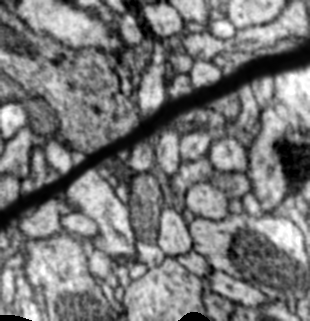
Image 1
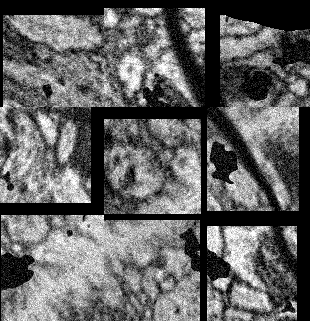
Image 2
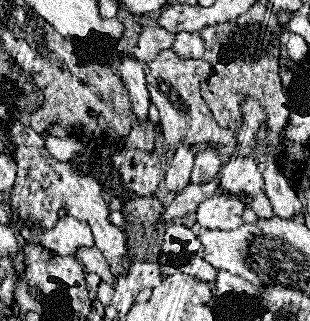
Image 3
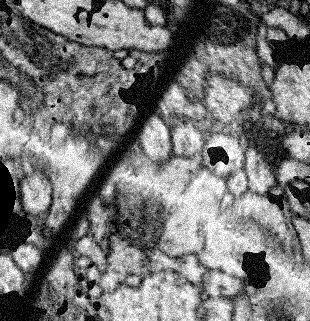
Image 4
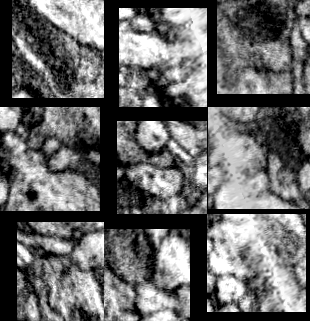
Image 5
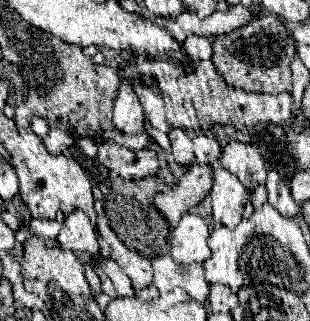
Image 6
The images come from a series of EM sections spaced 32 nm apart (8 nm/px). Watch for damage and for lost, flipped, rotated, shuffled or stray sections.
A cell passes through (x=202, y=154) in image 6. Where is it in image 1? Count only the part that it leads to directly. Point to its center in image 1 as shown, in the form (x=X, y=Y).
(x=193, y=145)

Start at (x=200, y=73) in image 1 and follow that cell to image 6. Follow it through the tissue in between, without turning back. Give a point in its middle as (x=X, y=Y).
(x=199, y=48)

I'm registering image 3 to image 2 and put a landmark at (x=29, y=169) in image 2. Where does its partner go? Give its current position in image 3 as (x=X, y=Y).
(x=42, y=174)

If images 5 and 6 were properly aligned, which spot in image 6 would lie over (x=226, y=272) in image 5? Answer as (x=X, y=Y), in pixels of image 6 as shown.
(x=222, y=281)

